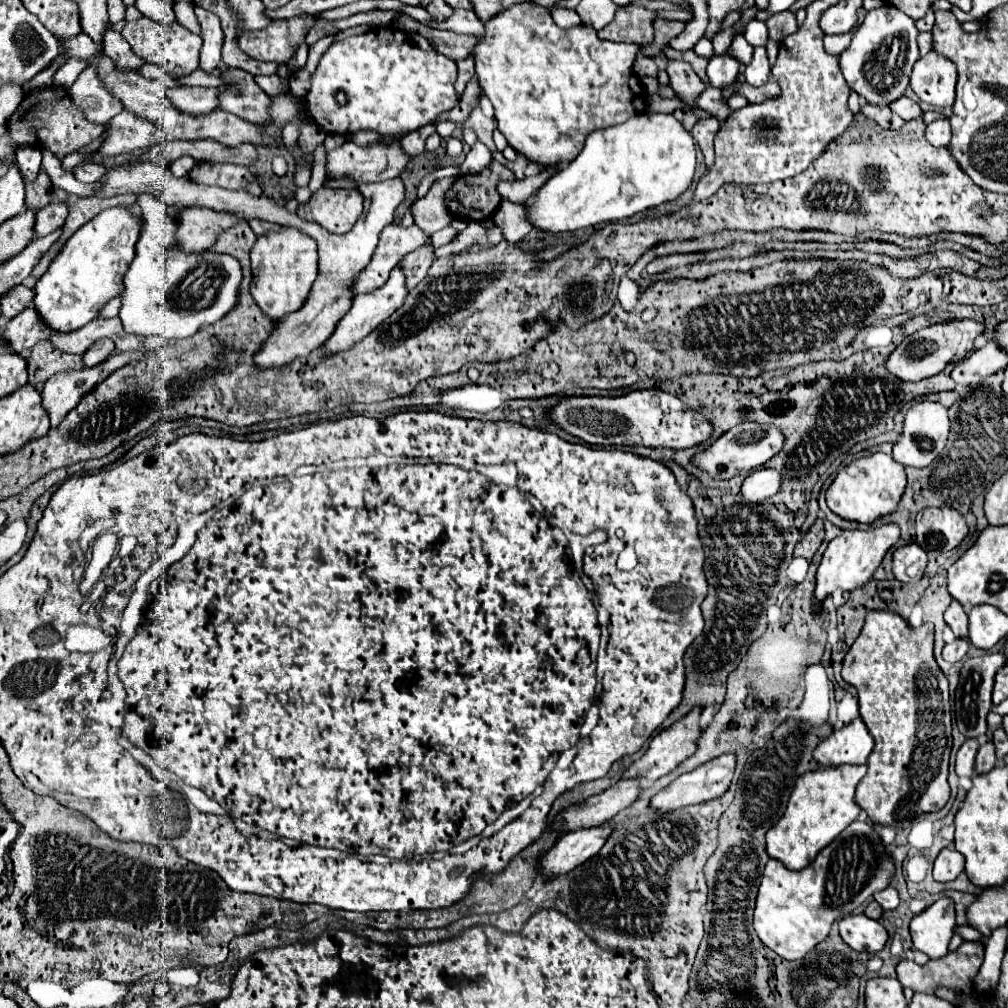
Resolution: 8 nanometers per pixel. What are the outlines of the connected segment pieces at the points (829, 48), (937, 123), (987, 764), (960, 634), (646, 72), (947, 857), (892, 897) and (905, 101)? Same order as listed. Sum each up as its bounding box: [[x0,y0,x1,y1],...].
[[824,34,852,56],[926,118,950,148],[976,742,996,774],[944,600,968,638],[634,54,658,78],[934,848,964,882],[874,886,900,910],[890,96,924,120]]

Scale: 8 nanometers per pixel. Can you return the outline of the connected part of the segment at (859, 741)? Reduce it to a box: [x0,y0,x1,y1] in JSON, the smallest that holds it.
[814,718,874,768]

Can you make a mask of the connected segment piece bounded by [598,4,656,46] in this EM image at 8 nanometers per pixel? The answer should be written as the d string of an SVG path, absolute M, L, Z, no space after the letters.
M630 4L628 8L620 8L620 26L606 26L598 32L598 36L612 42L632 42L640 46L648 44L652 38L654 16L654 10L646 10L640 4Z

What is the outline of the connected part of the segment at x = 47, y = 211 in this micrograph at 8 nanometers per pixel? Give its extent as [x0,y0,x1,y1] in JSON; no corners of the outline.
[34,204,68,238]

